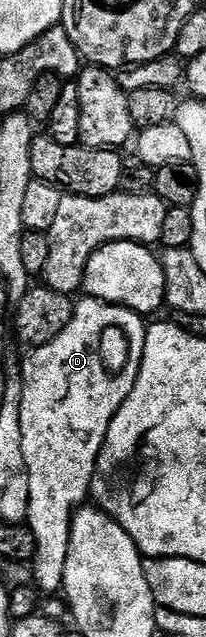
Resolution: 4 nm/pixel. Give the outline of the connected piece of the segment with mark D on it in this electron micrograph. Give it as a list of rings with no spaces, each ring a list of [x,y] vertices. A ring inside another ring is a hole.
[[[91,298],[81,299],[73,310],[73,320],[53,341],[48,345],[42,345],[31,353],[28,361],[23,361],[22,375],[24,378],[24,389],[22,390],[22,408],[20,410],[20,421],[22,422],[22,455],[26,457],[26,470],[30,474],[30,514],[28,515],[27,526],[34,534],[36,543],[36,557],[31,561],[30,567],[34,577],[34,584],[41,593],[59,593],[64,586],[64,575],[66,574],[66,554],[70,554],[70,530],[72,529],[72,518],[76,515],[76,509],[81,507],[89,499],[92,491],[92,479],[96,473],[96,463],[100,457],[100,451],[104,445],[106,434],[110,430],[110,422],[114,414],[126,402],[130,390],[134,390],[136,379],[140,373],[142,362],[142,350],[146,342],[146,320],[136,312],[128,308],[120,308],[116,304],[105,304],[103,300]],[[116,336],[116,352],[108,356],[108,339]]]

